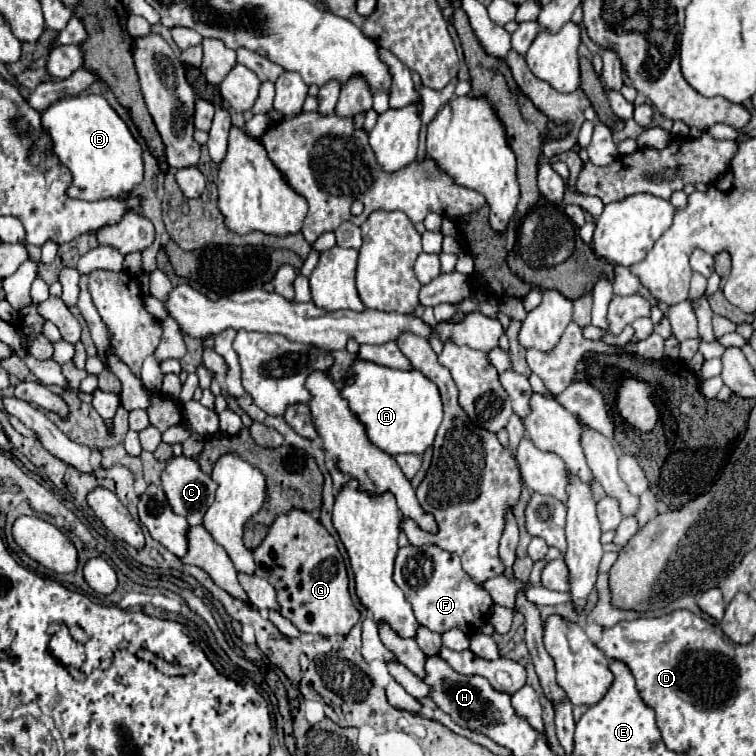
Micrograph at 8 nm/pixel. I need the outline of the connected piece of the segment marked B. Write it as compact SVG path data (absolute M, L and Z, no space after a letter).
M64 96L42 112L40 122L42 128L50 134L52 154L72 174L72 182L66 190L70 198L90 202L102 198L116 198L128 194L142 182L142 146L134 140L128 126L102 96Z

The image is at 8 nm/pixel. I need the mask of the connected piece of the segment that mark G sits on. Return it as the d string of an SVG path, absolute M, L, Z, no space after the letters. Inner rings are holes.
M304 510L280 514L268 530L264 542L254 550L256 576L266 578L278 594L280 614L300 632L320 636L346 636L360 620L348 592L348 574L336 540L326 528Z

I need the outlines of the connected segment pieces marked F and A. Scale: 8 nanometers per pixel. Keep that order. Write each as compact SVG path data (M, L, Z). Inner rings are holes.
M434 544L404 546L398 550L394 566L394 582L412 604L416 620L430 632L444 634L450 628L460 628L464 634L474 634L488 618L492 608L490 594L462 570L460 558Z
M356 360L350 370L354 384L342 388L342 398L348 400L350 410L364 424L368 440L390 456L418 454L434 444L436 430L442 422L442 402L436 384L432 384L418 370L392 370L374 362Z

